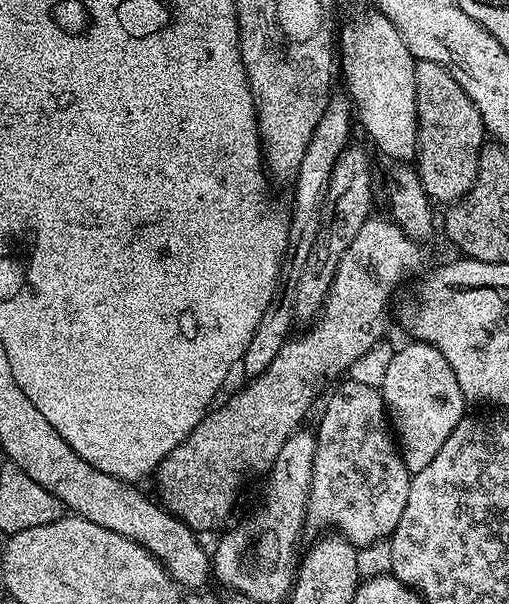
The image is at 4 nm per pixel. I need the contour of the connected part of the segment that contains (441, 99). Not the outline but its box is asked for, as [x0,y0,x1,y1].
[414,60,486,205]

